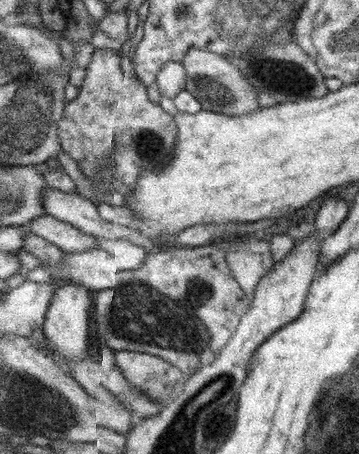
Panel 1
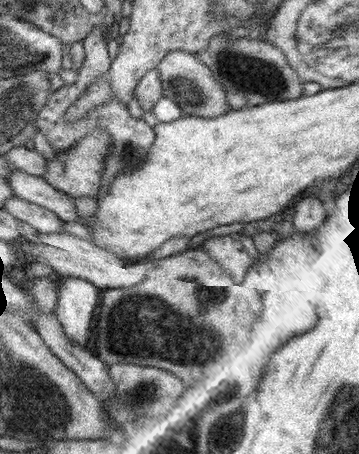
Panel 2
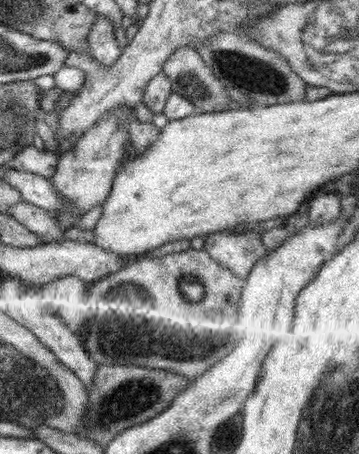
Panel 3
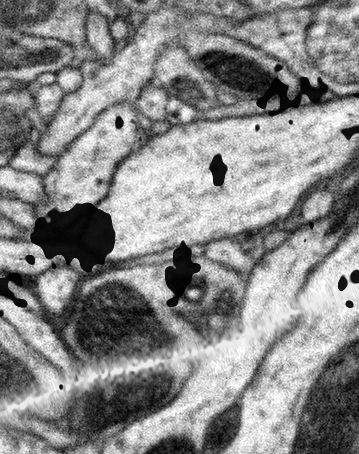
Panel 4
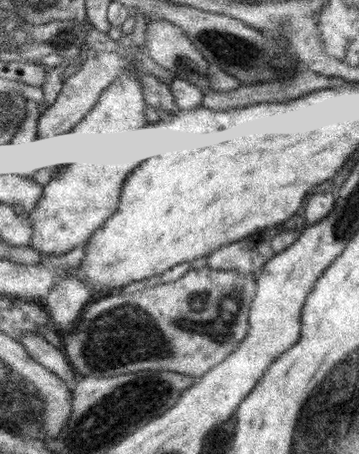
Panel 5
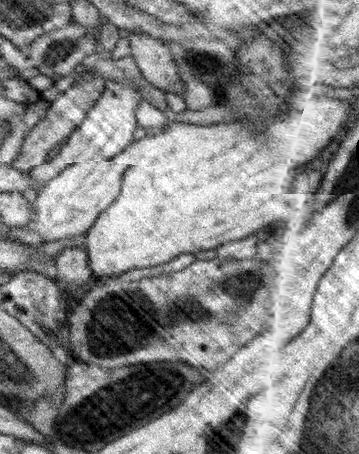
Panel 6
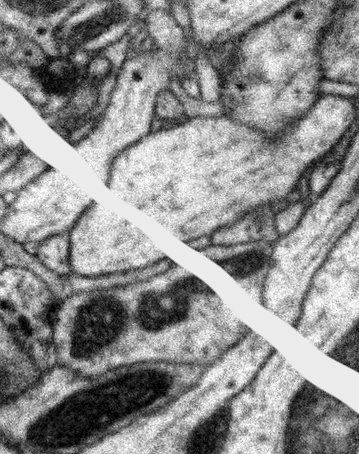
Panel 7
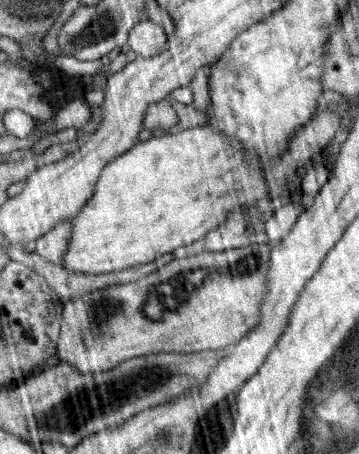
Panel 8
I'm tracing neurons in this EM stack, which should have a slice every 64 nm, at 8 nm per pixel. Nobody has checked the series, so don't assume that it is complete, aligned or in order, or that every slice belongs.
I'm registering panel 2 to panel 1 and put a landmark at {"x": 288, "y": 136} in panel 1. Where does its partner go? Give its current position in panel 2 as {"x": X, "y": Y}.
{"x": 264, "y": 140}

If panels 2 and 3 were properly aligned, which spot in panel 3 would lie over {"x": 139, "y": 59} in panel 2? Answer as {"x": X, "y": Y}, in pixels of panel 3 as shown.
{"x": 153, "y": 56}

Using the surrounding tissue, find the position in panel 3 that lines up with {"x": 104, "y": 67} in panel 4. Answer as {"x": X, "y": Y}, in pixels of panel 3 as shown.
{"x": 108, "y": 63}

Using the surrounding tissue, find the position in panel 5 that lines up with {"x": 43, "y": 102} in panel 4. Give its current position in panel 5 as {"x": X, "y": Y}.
{"x": 51, "y": 85}

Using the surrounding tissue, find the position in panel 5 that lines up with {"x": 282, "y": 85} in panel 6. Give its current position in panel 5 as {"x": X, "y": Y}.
{"x": 295, "y": 69}

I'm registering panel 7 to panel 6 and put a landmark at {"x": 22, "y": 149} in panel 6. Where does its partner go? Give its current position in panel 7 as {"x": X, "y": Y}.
{"x": 26, "y": 157}

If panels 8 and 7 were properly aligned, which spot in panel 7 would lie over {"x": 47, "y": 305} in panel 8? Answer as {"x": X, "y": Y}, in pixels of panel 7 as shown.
{"x": 45, "y": 308}

